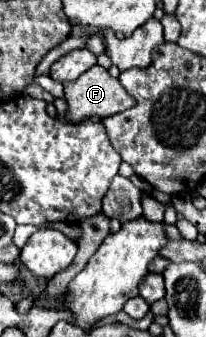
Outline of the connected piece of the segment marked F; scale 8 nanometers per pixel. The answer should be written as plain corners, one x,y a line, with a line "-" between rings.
93,65
79,79
63,83
65,101
69,105
67,117
77,123
85,117
109,117
135,105
135,99
121,87
119,79
111,77
101,65

